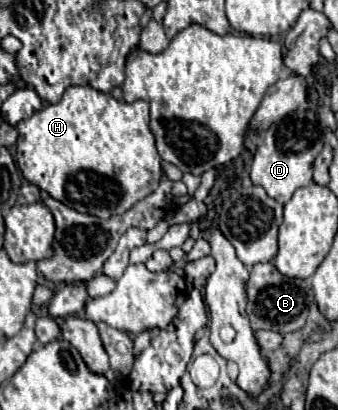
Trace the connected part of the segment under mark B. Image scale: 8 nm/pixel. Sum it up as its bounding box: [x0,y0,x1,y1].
[247,263,313,333]

